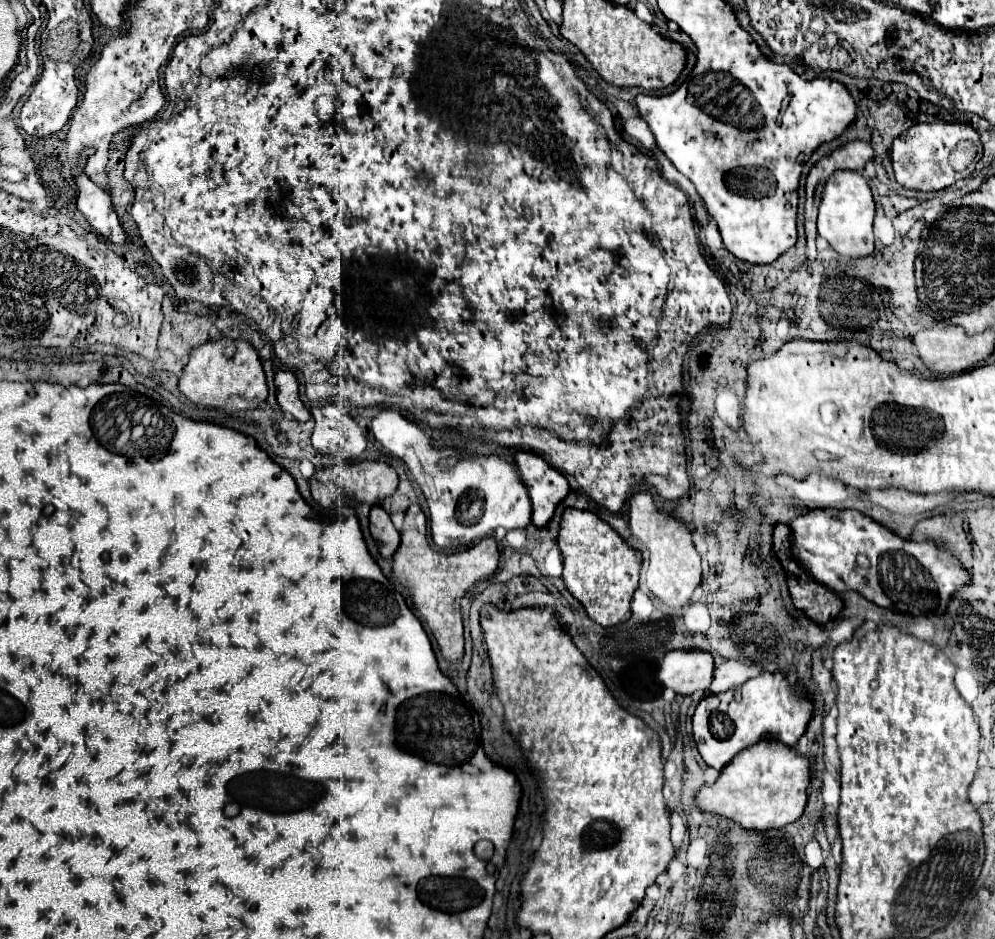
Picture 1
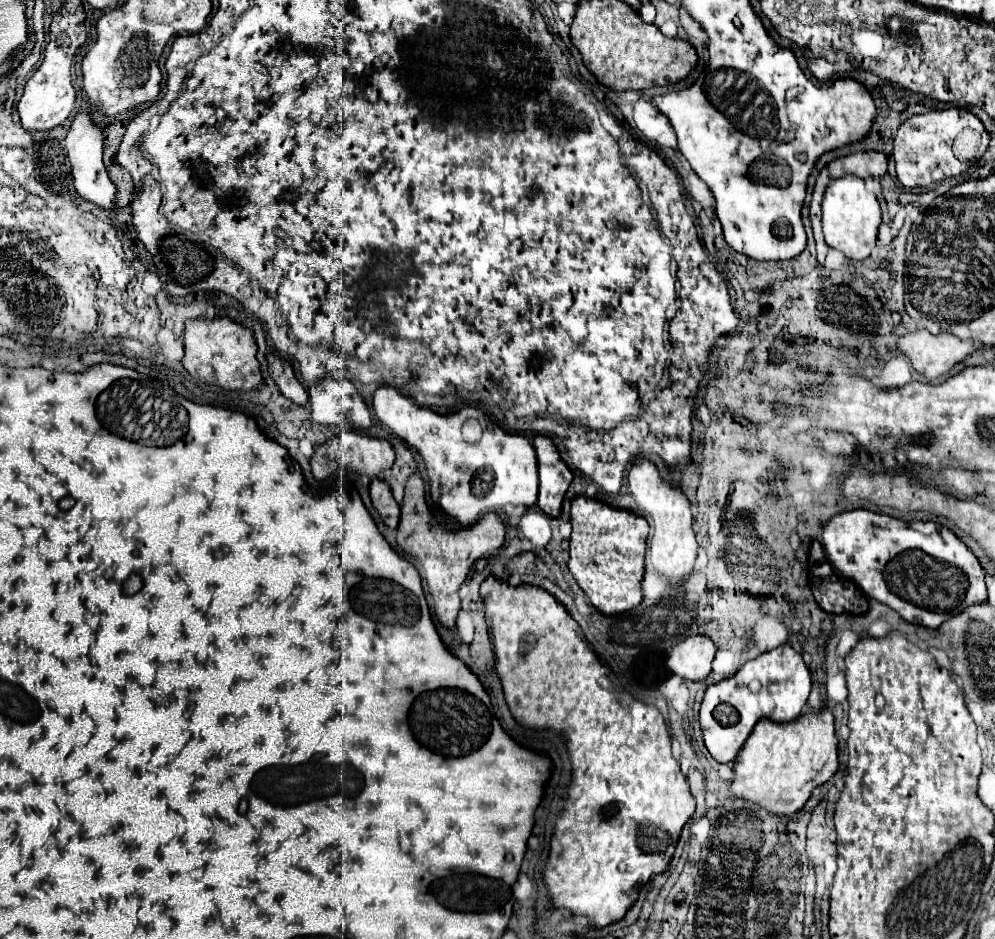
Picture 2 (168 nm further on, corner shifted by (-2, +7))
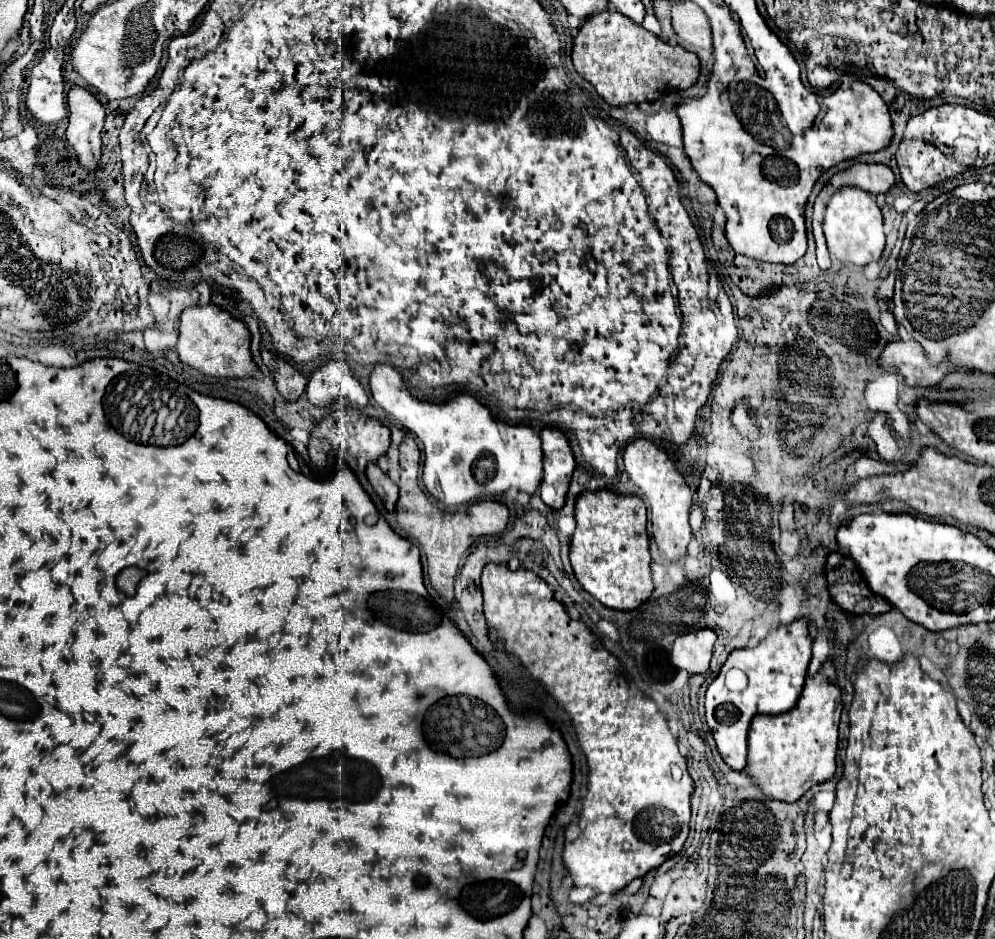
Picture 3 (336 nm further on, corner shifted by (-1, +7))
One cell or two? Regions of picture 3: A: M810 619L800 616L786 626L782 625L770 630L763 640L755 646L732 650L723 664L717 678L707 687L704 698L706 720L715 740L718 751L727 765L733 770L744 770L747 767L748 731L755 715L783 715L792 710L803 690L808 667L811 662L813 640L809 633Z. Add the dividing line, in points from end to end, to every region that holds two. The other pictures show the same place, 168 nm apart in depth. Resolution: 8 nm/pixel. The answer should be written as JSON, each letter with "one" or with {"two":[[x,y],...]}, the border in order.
{"A":"one"}

